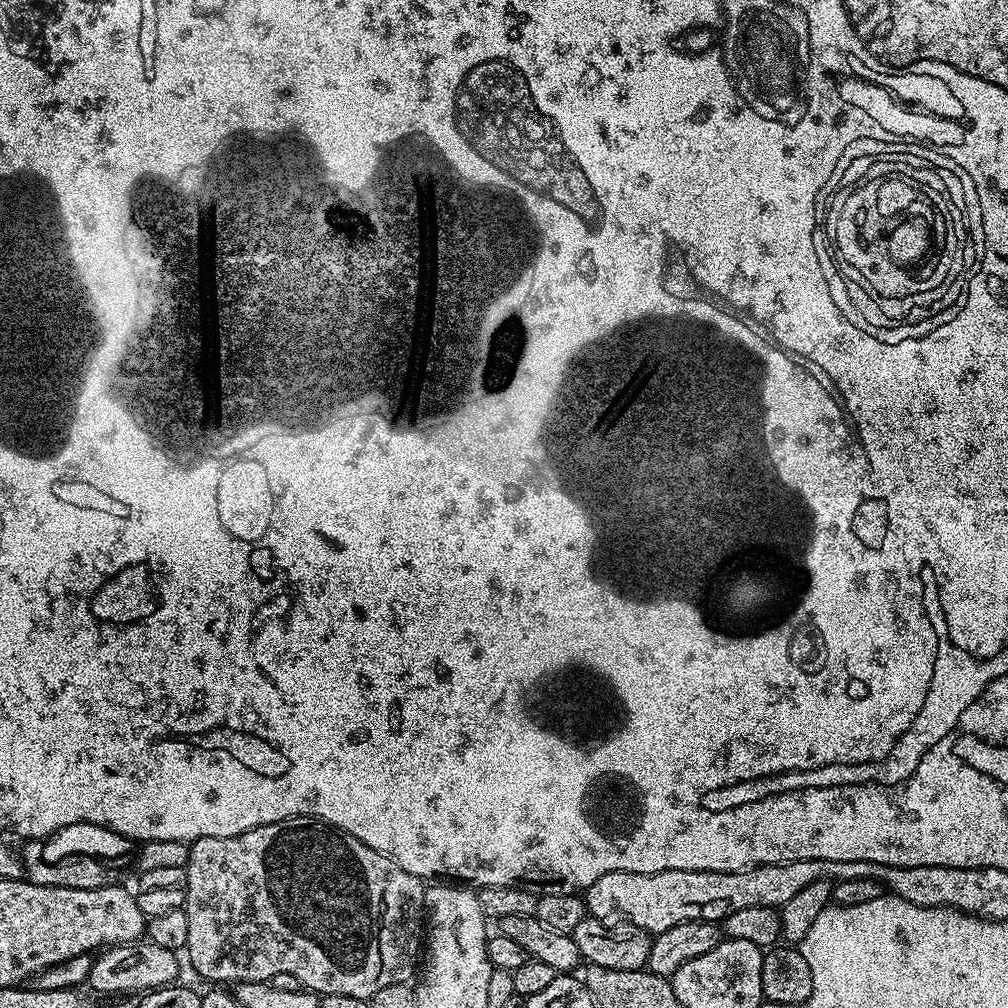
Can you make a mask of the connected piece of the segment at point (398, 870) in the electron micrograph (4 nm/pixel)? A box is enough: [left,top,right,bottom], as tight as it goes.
[183,816,426,1001]

